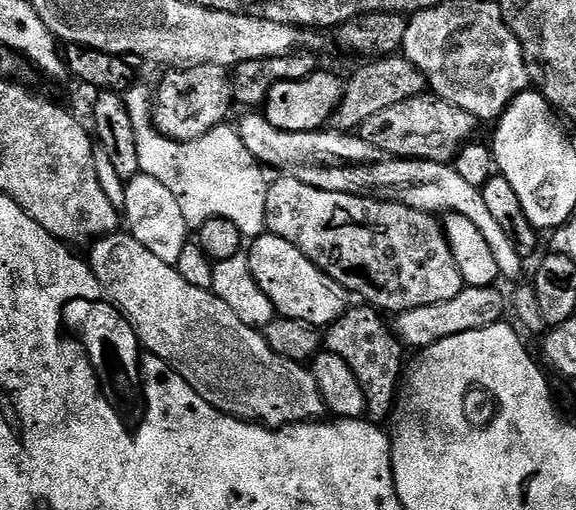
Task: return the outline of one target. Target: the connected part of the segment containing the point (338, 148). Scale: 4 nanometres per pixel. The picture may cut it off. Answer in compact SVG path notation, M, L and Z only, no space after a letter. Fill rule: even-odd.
M248 111L238 124L238 132L242 143L246 145L246 151L254 155L254 159L260 162L261 166L269 170L277 169L277 174L293 177L310 187L318 187L322 191L334 191L345 193L355 197L370 197L377 201L392 201L398 205L405 205L414 211L422 211L433 215L447 215L457 213L474 223L479 233L486 239L490 246L490 252L494 254L494 260L498 263L498 271L501 278L506 282L516 283L521 280L520 272L526 265L525 258L518 255L514 243L506 235L506 230L494 219L494 214L486 207L486 199L481 189L470 187L462 175L458 175L455 164L434 163L433 161L415 161L405 157L391 157L386 151L378 151L378 147L370 147L358 135L350 133L337 133L335 131L317 131L314 133L295 133L294 131L278 131L264 118L263 112Z

